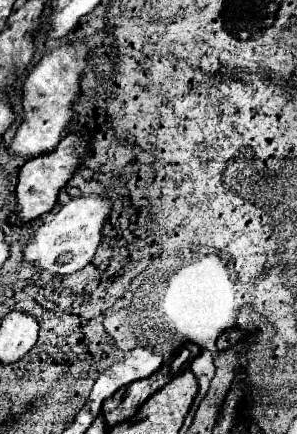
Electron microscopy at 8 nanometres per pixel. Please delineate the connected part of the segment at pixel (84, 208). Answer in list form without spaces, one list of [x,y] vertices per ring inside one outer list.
[[[90,194],[72,198],[68,204],[64,204],[52,218],[48,218],[30,238],[24,260],[36,264],[42,270],[54,272],[54,274],[72,274],[82,270],[86,264],[90,264],[100,238],[106,218],[112,212],[112,198],[104,194]]]

